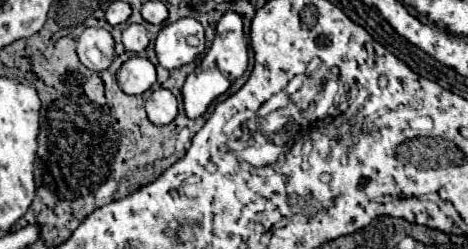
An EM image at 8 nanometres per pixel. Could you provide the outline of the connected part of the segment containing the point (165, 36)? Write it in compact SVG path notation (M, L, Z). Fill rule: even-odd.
M192 17L164 25L156 37L156 57L164 69L178 69L194 61L204 51L204 47L204 27ZM192 37L196 39L196 45L190 45Z

